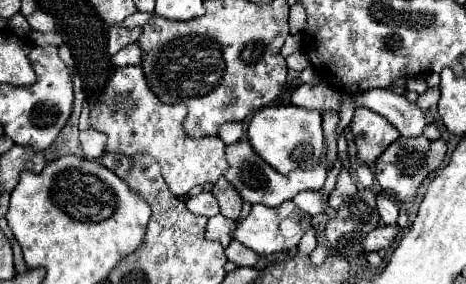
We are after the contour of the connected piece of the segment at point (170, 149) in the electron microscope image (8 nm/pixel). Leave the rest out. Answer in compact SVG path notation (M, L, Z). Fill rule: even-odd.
M141 65L115 69L113 75L109 77L107 85L103 87L101 95L95 101L91 101L91 105L89 105L89 123L91 123L91 129L103 131L107 135L105 149L109 153L121 153L121 155L133 155L133 153L141 153L141 151L149 153L161 165L161 175L163 175L165 183L169 185L169 191L175 193L177 197L187 195L195 185L215 183L223 175L223 171L225 171L225 143L217 135L189 137L183 131L183 119L185 119L185 115L187 115L187 107L185 105L179 105L179 103L167 105L167 103L161 103L157 99L157 95L147 85L147 79L143 75Z

